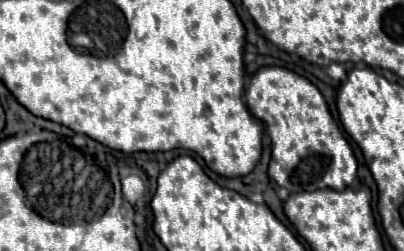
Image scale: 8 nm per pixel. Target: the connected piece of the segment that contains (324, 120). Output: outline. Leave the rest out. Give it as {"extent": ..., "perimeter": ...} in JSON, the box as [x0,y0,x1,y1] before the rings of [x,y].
{"extent":[245,66,357,192],"perimeter":[[[265,66],[251,78],[249,88],[245,90],[245,102],[249,112],[265,124],[273,140],[271,156],[275,162],[269,162],[269,176],[279,186],[289,192],[319,188],[345,190],[353,182],[357,176],[357,158],[341,128],[333,120],[323,94],[313,82],[293,70]]]}

